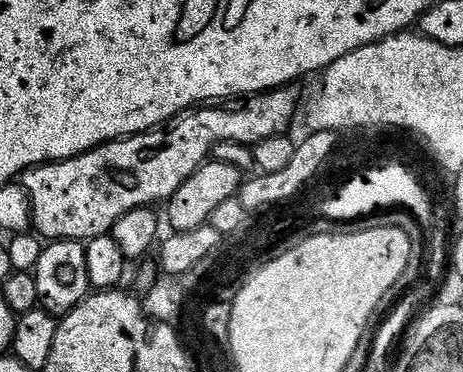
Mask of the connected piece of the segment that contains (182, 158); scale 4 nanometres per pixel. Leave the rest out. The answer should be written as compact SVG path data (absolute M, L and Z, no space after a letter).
M277 87L261 92L259 95L252 95L247 98L248 101L244 105L244 109L219 109L219 104L204 103L199 107L192 107L187 110L183 115L177 116L171 123L165 123L154 129L147 129L141 133L135 133L129 137L117 137L114 141L107 141L98 147L86 150L85 153L80 153L76 157L70 159L62 159L61 161L46 161L42 165L33 165L31 169L25 169L22 174L22 184L28 202L30 203L30 211L32 212L32 219L30 222L31 228L35 230L41 238L44 239L59 239L65 237L71 241L83 241L87 243L90 238L97 237L103 233L108 233L111 230L114 219L118 219L118 215L126 215L126 211L131 209L143 209L145 207L156 207L160 204L167 202L170 195L174 195L174 191L178 191L178 187L182 187L182 183L186 183L186 179L190 179L190 175L194 175L194 171L198 166L204 164L209 160L212 149L218 143L223 141L237 141L243 145L255 145L256 142L261 141L274 135L275 133L288 133L291 130L292 116L296 113L296 97L291 93L291 88Z

